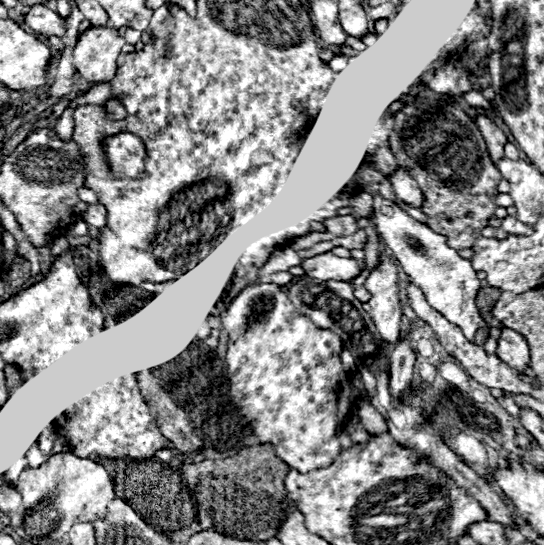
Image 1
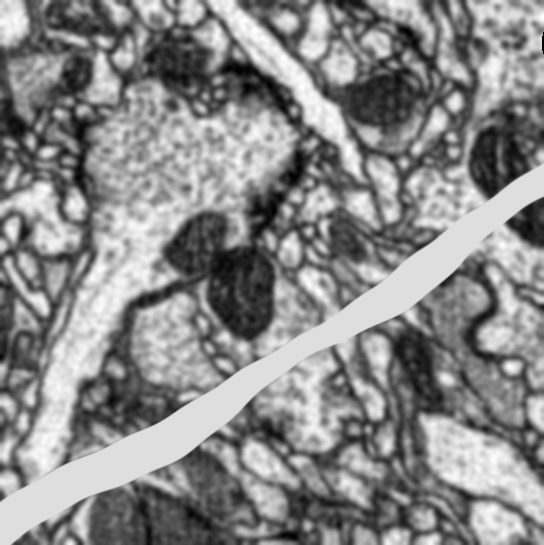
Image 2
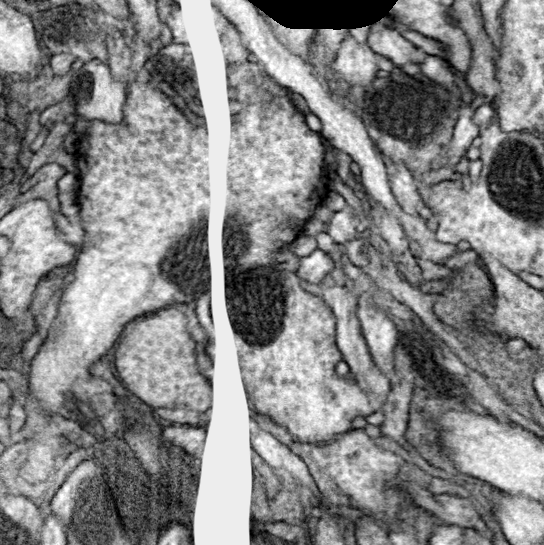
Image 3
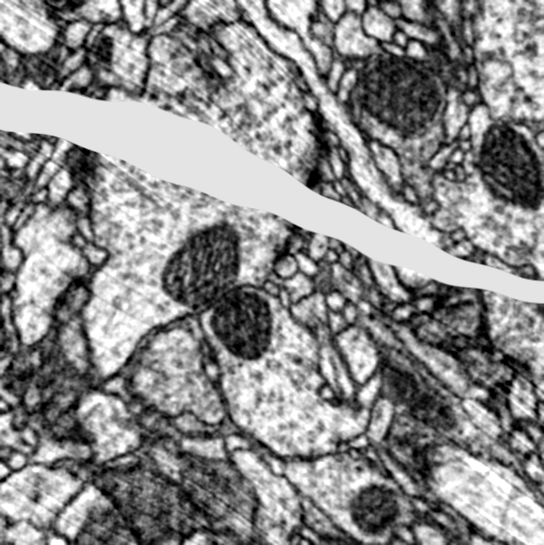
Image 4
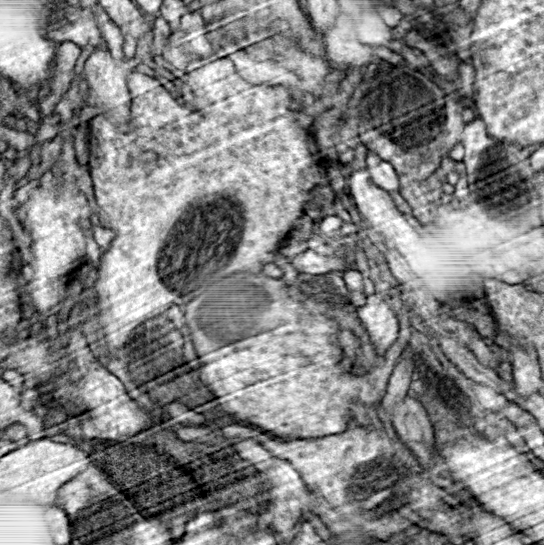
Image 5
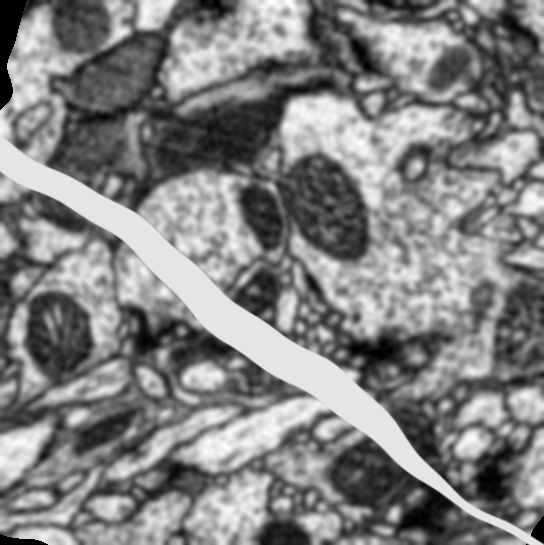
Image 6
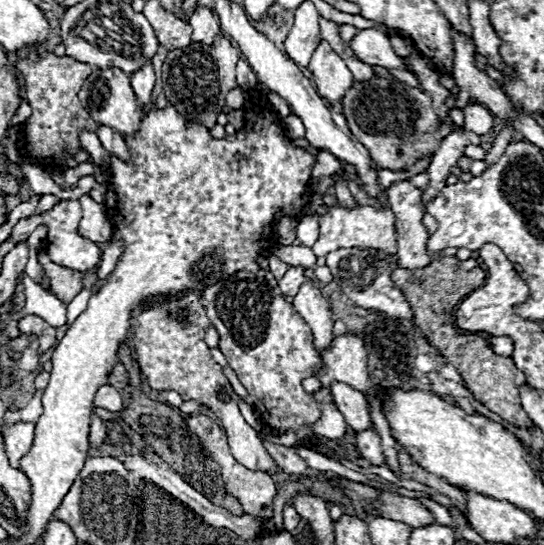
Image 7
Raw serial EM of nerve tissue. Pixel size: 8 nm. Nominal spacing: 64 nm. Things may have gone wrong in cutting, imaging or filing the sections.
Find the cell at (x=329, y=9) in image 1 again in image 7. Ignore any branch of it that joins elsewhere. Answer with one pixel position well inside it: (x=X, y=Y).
(x=331, y=73)

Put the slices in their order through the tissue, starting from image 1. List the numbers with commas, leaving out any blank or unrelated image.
1, 6, 5, 4, 3, 2, 7

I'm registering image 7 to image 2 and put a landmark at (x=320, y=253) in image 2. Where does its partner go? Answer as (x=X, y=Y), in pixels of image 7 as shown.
(x=323, y=283)

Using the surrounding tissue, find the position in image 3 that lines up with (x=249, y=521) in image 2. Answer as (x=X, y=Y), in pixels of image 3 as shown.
(x=260, y=503)

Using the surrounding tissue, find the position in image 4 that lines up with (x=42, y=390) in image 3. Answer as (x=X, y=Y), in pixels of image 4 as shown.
(x=55, y=416)

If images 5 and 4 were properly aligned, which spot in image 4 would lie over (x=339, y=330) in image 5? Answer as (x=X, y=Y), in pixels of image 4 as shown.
(x=320, y=357)

